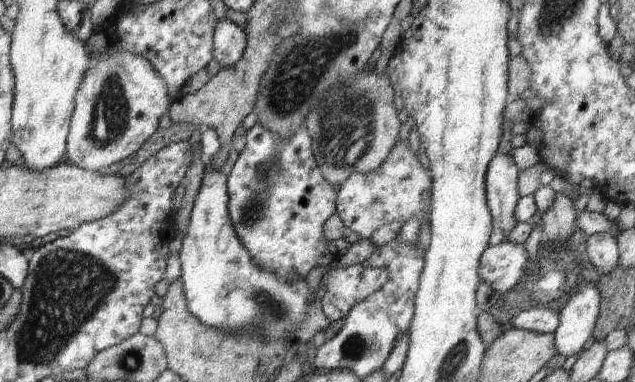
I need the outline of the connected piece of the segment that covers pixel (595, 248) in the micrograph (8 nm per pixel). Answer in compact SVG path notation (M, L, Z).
M595 233L586 240L590 263L603 275L619 265L618 240L611 233Z

